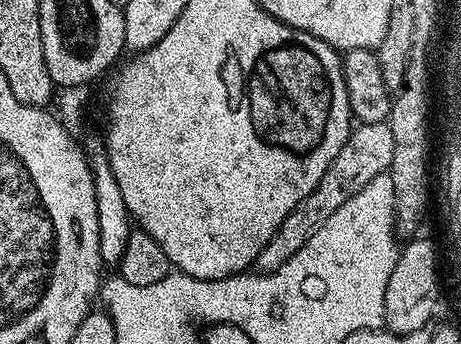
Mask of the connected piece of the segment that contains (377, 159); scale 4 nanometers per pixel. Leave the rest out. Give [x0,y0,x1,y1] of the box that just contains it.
[256,122,395,273]

